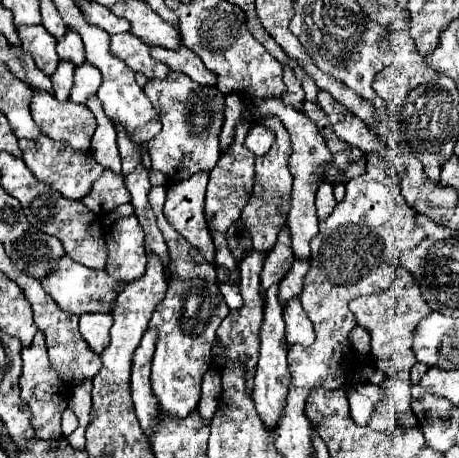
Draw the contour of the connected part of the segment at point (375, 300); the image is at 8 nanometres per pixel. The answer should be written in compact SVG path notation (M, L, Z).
M399 267L393 285L387 291L357 297L349 303L349 309L353 311L357 323L363 329L367 329L367 333L371 335L371 359L375 367L387 375L387 379L383 381L385 397L377 405L375 413L371 415L369 427L375 431L385 431L385 433L393 433L397 425L417 427L417 419L411 411L411 387L409 387L411 385L409 371L417 361L413 355L411 343L413 343L415 327L419 325L423 317L431 313L431 307L421 297L415 277L405 267Z

